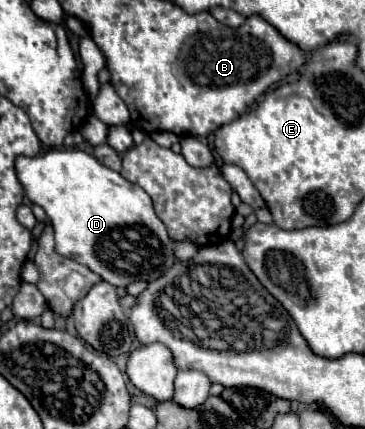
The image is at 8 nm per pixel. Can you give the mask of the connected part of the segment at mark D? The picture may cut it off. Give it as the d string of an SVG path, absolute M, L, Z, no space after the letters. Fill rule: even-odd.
M63 149L47 151L37 157L19 157L17 173L27 197L35 205L41 205L45 209L55 229L55 251L63 257L71 257L77 263L87 265L103 281L115 287L127 287L135 281L149 283L157 277L163 277L177 261L177 243L169 237L163 221L157 217L151 197L139 185L133 185L131 181L121 177L121 173L101 165L93 155L87 155L79 149Z

